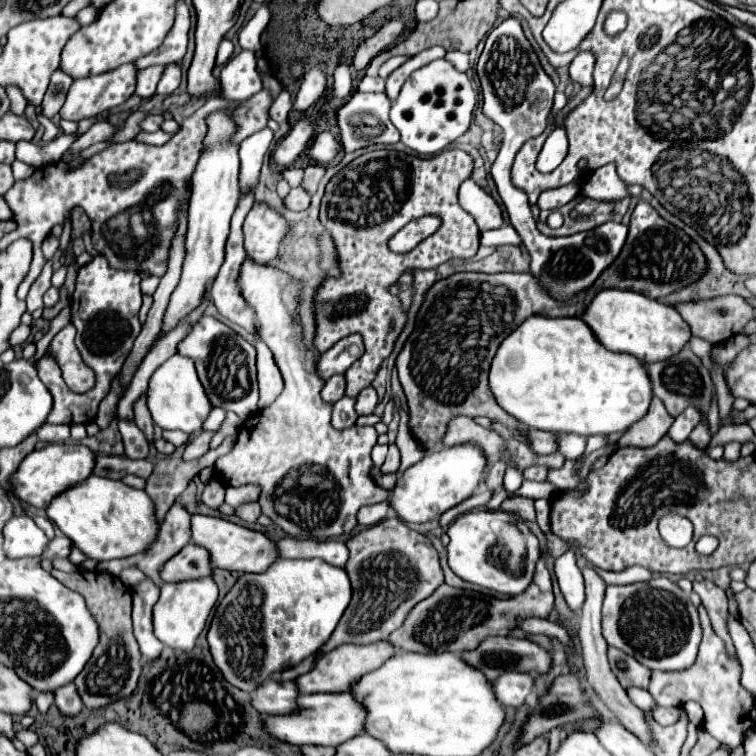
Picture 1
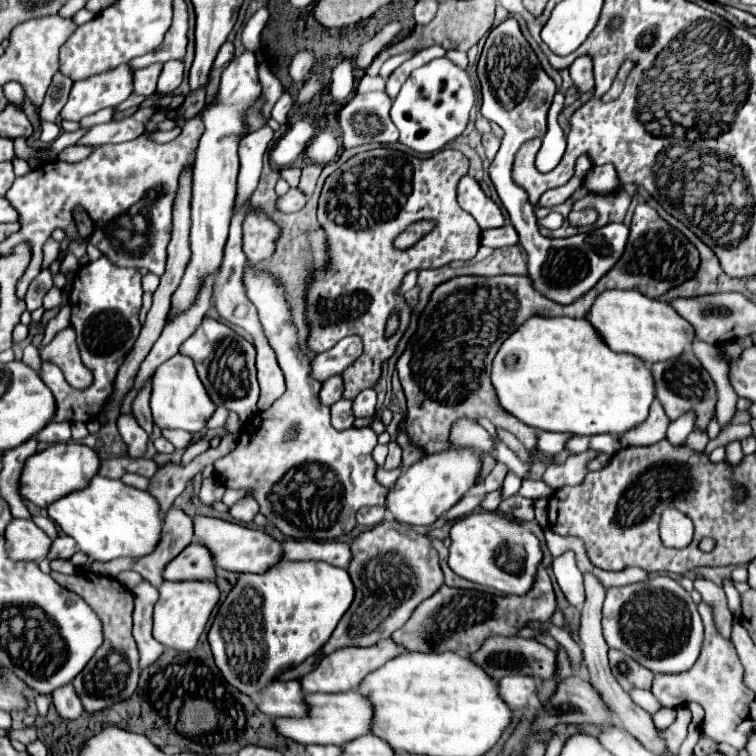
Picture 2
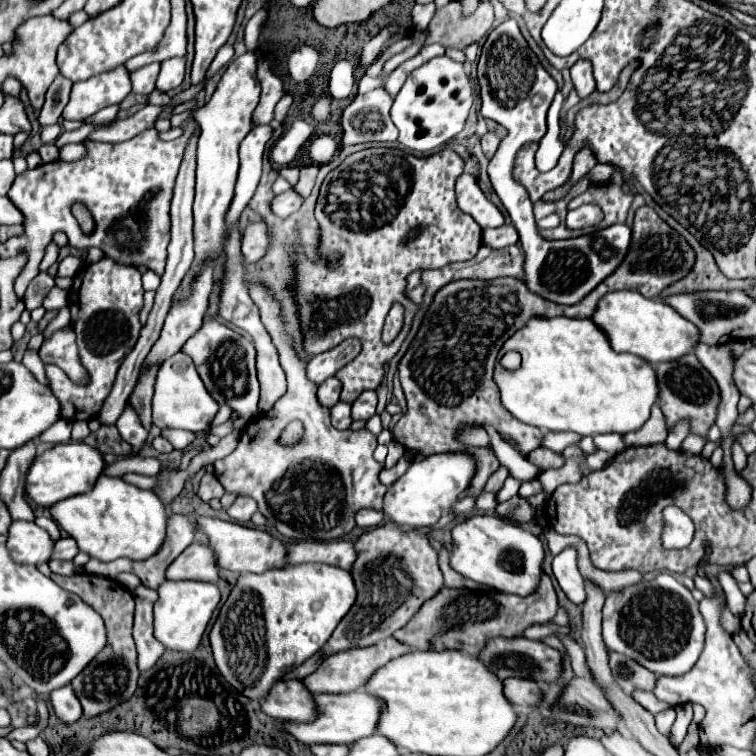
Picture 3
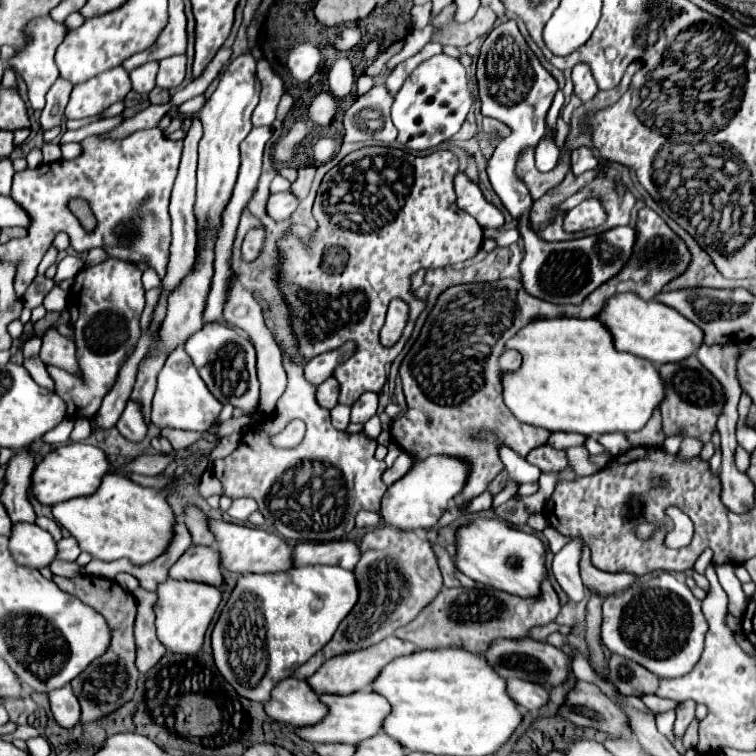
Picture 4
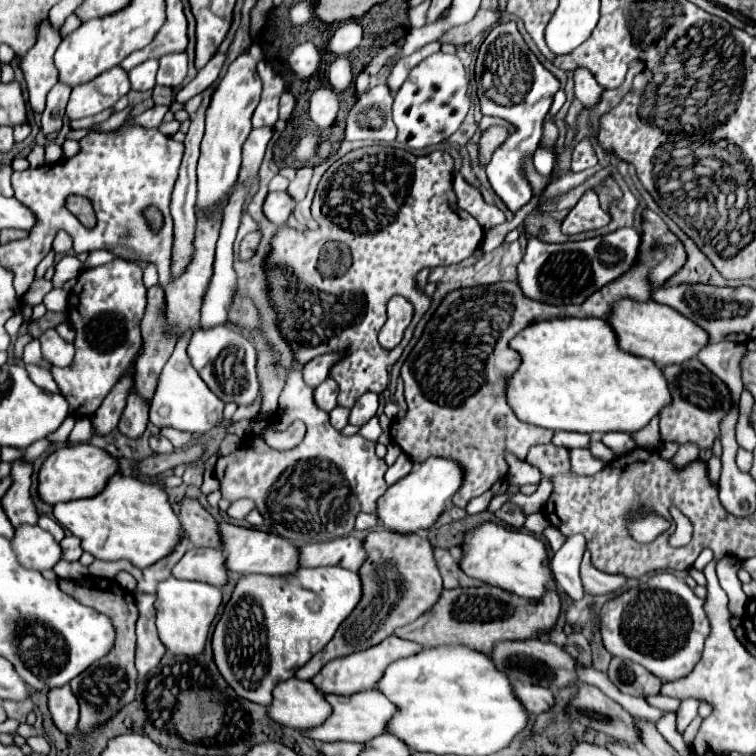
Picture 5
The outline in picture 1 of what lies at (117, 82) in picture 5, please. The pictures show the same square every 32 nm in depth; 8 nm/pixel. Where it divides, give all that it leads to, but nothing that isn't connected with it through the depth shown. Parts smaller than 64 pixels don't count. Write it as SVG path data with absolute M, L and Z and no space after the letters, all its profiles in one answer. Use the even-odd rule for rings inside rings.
M122 64L116 70L110 70L110 72L104 72L98 76L88 76L82 80L74 80L72 88L66 96L66 104L60 110L60 118L80 122L82 118L96 116L102 110L110 110L110 108L120 106L122 102L126 102L134 94L134 86L136 86L134 80L136 80L136 66L134 64Z

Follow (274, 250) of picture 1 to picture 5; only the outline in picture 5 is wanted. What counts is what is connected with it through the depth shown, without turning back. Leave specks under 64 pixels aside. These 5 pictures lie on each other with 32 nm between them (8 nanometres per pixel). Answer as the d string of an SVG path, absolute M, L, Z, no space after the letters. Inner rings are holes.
M252 232L252 234L244 236L244 240L240 242L238 258L240 258L240 260L248 260L248 258L254 254L254 250L256 250L256 246L258 246L258 240L260 240L260 232Z

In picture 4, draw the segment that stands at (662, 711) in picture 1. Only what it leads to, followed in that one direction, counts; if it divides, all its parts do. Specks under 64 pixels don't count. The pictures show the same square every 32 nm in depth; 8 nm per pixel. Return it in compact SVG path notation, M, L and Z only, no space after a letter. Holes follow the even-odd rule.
M666 712L666 714L660 714L660 716L656 718L656 726L658 726L658 732L662 732L662 734L664 734L664 736L678 748L680 754L684 754L682 740L674 734L674 720L676 720L674 712Z

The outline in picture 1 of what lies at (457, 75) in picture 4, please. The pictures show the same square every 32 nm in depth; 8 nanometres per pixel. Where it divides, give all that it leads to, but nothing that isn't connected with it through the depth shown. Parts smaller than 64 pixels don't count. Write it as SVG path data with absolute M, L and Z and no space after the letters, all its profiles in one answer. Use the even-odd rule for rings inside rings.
M440 58L412 72L392 104L390 120L398 128L402 144L418 154L438 154L470 128L474 106L476 90L468 74L458 72L446 58Z

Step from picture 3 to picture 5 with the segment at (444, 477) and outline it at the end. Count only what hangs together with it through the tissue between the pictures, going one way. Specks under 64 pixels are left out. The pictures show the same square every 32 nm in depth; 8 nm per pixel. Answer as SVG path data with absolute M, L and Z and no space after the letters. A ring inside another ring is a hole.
M428 458L424 464L416 464L410 476L396 482L386 490L384 496L380 496L376 516L380 524L394 534L412 534L418 530L426 530L446 510L448 500L454 496L458 488L460 488L460 468L456 468L456 464L452 464L450 460Z

